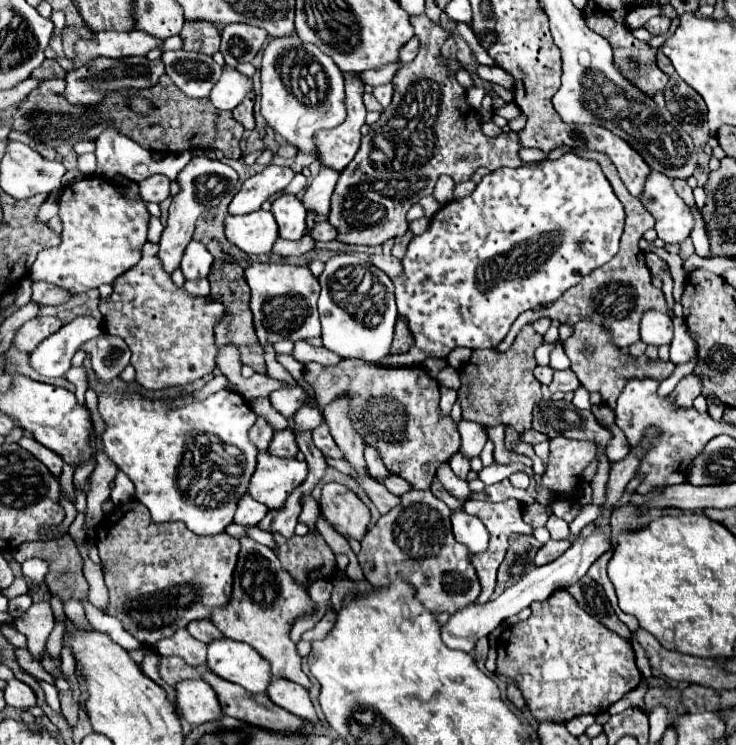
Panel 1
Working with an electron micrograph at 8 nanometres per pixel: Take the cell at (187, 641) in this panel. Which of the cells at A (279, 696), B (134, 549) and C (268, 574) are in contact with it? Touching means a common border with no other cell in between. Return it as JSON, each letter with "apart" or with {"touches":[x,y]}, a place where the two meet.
{"A":"apart","B":{"touches":[170,635]},"C":"apart"}

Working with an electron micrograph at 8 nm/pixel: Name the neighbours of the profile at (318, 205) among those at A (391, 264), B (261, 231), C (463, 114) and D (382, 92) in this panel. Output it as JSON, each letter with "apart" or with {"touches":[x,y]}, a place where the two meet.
{"A":"apart","B":"apart","C":{"touches":[332,193]},"D":"apart"}

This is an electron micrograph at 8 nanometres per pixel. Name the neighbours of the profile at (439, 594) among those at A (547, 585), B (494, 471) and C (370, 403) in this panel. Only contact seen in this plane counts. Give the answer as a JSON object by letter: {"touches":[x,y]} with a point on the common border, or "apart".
{"A":{"touches":[461,608]},"B":"apart","C":{"touches":[420,489]}}

